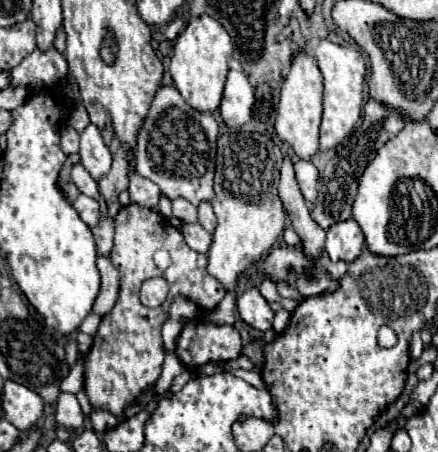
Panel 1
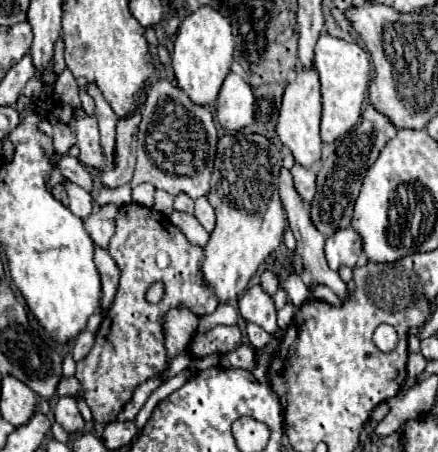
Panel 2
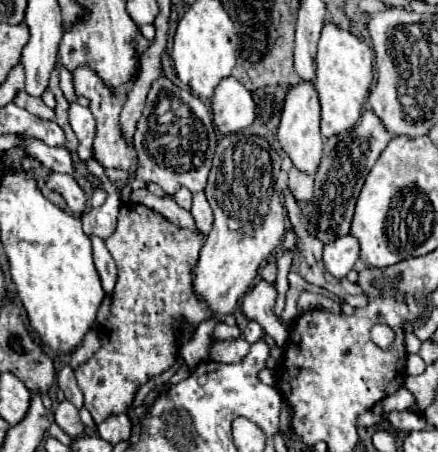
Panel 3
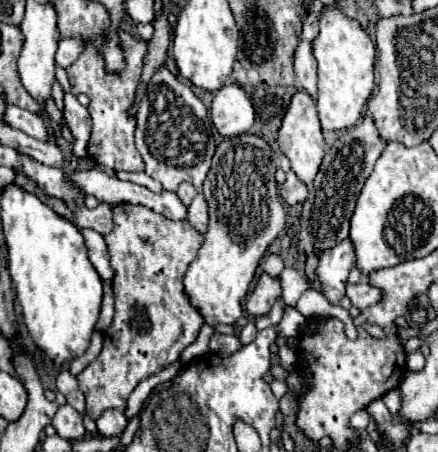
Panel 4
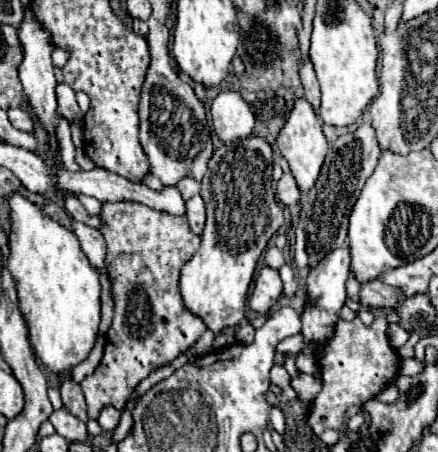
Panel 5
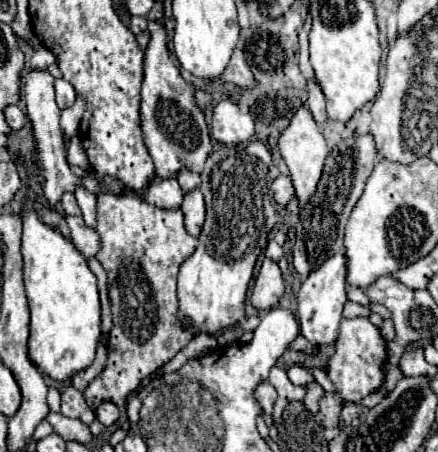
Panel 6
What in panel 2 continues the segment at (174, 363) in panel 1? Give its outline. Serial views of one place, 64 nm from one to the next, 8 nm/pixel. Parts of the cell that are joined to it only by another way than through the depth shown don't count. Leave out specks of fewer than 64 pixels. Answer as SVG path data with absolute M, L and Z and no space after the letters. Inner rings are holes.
M174 306L164 318L164 346L168 356L168 366L172 360L184 352L192 332L198 326L198 316L186 306Z

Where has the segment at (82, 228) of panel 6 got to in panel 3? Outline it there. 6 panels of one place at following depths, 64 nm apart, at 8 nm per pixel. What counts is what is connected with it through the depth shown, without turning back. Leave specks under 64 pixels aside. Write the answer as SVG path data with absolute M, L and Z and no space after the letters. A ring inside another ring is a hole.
M96 236L90 238L92 240L92 250L94 250L94 264L96 264L96 270L100 274L100 280L102 280L102 288L106 292L106 296L110 296L114 292L114 284L116 284L116 264L110 256L110 252L106 250L104 242Z

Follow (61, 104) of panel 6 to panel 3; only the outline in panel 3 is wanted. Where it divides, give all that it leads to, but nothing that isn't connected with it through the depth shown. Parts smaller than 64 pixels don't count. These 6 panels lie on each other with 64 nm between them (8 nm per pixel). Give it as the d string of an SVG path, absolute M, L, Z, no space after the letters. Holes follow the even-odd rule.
M70 104L70 124L74 128L74 134L80 142L78 146L78 156L80 160L94 158L94 138L96 138L96 120L90 112L90 108L84 108L80 104Z

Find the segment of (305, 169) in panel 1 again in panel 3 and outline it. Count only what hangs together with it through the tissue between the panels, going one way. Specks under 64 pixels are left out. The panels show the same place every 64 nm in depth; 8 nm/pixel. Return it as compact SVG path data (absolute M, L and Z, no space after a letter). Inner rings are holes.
M292 168L288 172L290 176L290 188L292 194L296 196L298 202L308 202L312 198L312 190L314 190L314 176L308 176L304 172L300 172L298 168Z

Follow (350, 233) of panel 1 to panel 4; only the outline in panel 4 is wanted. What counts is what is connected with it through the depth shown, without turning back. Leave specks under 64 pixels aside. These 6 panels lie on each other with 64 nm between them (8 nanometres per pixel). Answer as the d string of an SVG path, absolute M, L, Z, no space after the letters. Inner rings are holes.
M350 238L322 252L320 266L316 268L318 280L314 284L332 304L338 304L340 298L344 296L344 286L354 264L356 264L356 252Z

